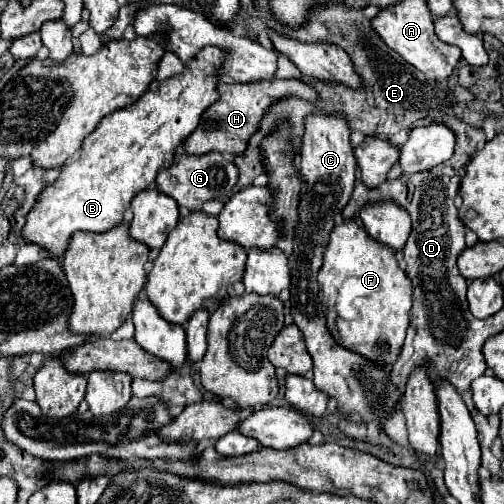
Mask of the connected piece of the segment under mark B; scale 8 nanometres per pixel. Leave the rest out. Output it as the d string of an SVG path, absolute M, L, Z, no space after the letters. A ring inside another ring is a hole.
M204 47L198 53L198 59L194 59L194 63L184 65L182 73L160 81L156 91L146 91L132 105L106 115L96 127L96 131L84 139L78 159L70 165L64 165L60 177L40 193L38 203L28 215L22 235L26 235L30 243L38 243L40 247L48 249L52 257L56 257L66 253L66 245L74 231L104 233L118 225L124 217L124 207L132 201L132 197L138 191L150 187L160 169L170 167L176 149L194 131L204 109L218 101L218 63L222 63L222 53L218 51L218 47Z

